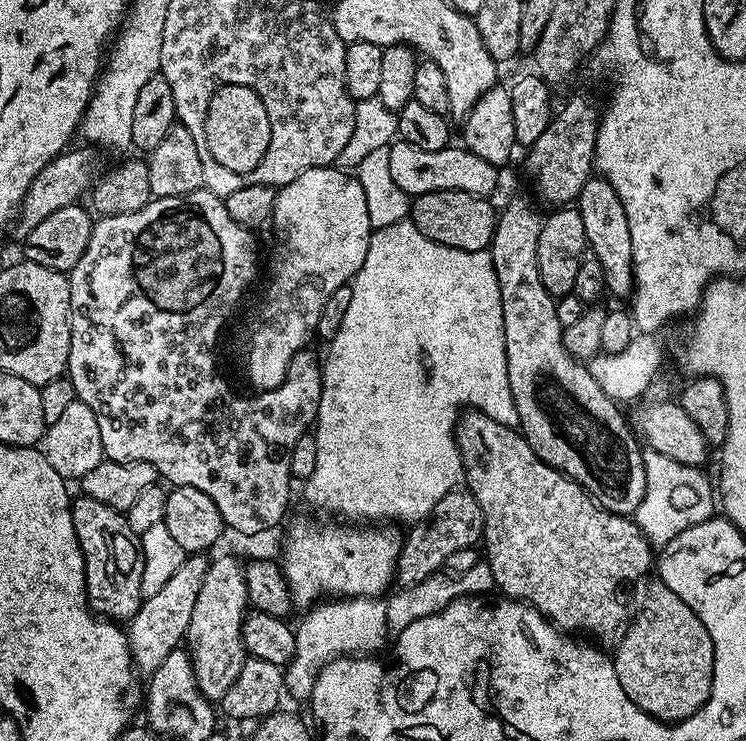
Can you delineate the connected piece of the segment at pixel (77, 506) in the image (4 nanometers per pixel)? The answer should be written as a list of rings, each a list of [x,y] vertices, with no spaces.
[[[83,494],[77,497],[77,500],[75,497],[71,501],[72,521],[84,559],[88,606],[103,619],[127,622],[140,609],[142,599],[140,591],[144,555],[140,553],[140,537],[137,532],[130,530],[125,513],[106,506],[106,502],[98,502],[98,498]]]

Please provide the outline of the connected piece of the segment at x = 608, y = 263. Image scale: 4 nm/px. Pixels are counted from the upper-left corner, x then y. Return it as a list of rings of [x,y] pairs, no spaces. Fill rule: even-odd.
[[[593,175],[586,182],[586,186],[582,186],[578,207],[582,214],[582,226],[586,229],[587,251],[592,252],[594,258],[598,258],[602,265],[602,274],[606,274],[607,295],[631,297],[636,287],[634,246],[630,242],[630,222],[614,186],[610,186],[610,182],[603,175]]]

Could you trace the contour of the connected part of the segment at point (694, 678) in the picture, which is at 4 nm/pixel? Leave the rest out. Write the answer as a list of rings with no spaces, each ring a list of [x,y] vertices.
[[[659,580],[649,584],[648,592],[640,600],[640,618],[635,620],[627,625],[626,631],[619,637],[621,640],[612,656],[619,685],[644,713],[664,723],[679,724],[693,716],[714,690],[718,664],[715,637],[690,606]]]

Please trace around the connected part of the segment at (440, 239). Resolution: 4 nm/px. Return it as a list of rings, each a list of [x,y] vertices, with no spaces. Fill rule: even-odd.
[[[438,190],[430,194],[422,194],[415,197],[411,201],[410,219],[414,226],[418,226],[418,230],[422,230],[422,234],[426,238],[430,238],[434,242],[438,242],[442,246],[450,246],[458,250],[485,250],[491,245],[492,235],[496,229],[497,209],[492,209],[491,199],[475,196],[469,192],[459,192],[458,190]]]

